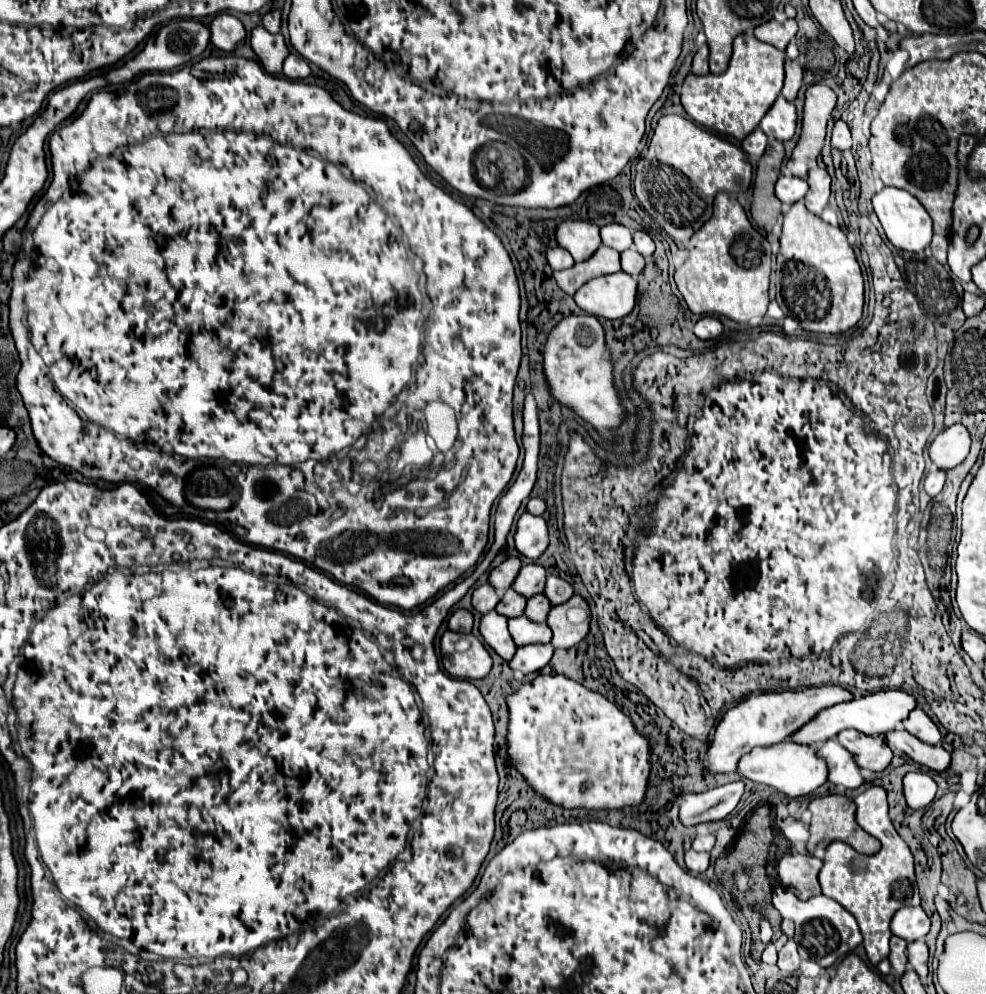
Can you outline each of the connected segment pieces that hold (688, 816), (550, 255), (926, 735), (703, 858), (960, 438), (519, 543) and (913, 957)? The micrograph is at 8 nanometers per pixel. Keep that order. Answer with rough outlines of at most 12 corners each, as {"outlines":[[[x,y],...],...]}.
{"outlines":[[[736,780],[686,794],[680,822],[696,826],[726,818],[744,792]],[[560,246],[546,252],[552,270],[572,268],[574,260]],[[922,708],[902,722],[926,744],[940,744],[938,726]],[[688,850],[684,854],[686,868],[704,874],[708,868],[708,852]],[[962,424],[942,430],[928,446],[930,460],[944,472],[970,450]],[[524,512],[514,546],[538,560],[548,546],[544,518]],[[908,944],[908,962],[920,978],[928,976],[928,946]]]}

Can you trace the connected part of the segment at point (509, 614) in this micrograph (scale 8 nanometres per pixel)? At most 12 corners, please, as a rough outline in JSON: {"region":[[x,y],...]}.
{"region":[[512,588],[494,608],[506,618],[522,616],[526,600]]}

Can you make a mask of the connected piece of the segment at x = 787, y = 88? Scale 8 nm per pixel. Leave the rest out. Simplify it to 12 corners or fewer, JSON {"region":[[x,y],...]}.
{"region":[[784,60],[786,80],[782,96],[794,102],[802,86],[802,70],[796,60]]}

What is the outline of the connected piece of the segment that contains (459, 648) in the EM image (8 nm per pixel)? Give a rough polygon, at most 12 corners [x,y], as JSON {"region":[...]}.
{"region":[[446,630],[440,656],[446,674],[482,680],[492,668],[472,634]]}

